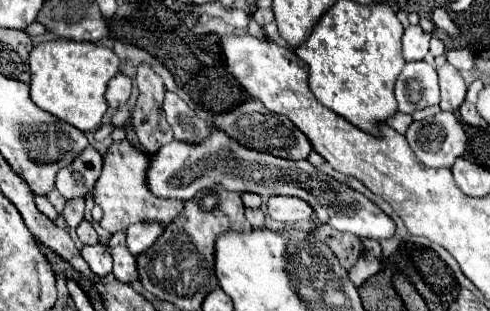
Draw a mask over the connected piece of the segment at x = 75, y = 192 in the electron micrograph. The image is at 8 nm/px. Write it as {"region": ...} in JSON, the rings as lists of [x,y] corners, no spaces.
{"region":[[[87,145],[79,153],[79,157],[75,157],[73,167],[63,167],[57,173],[57,183],[55,183],[57,191],[65,199],[87,197],[87,193],[91,193],[95,181],[99,179],[101,165],[103,165],[101,153],[93,145]]]}

